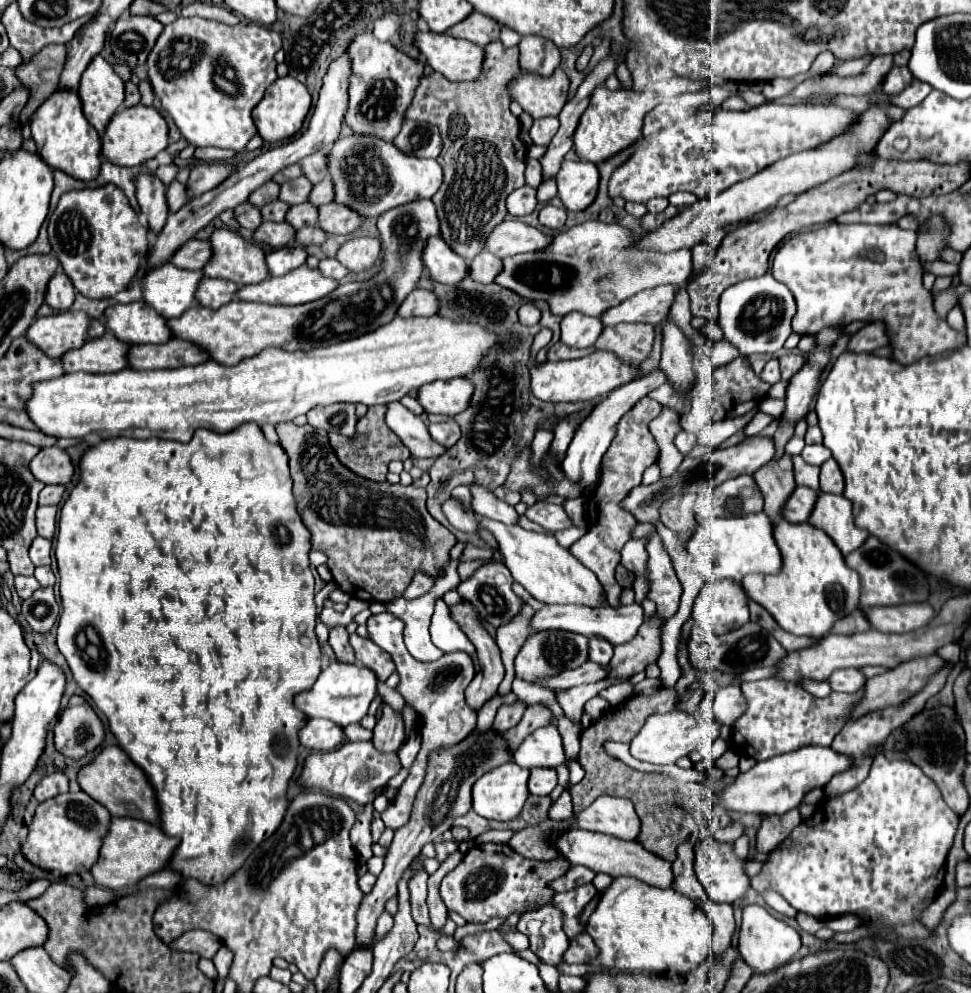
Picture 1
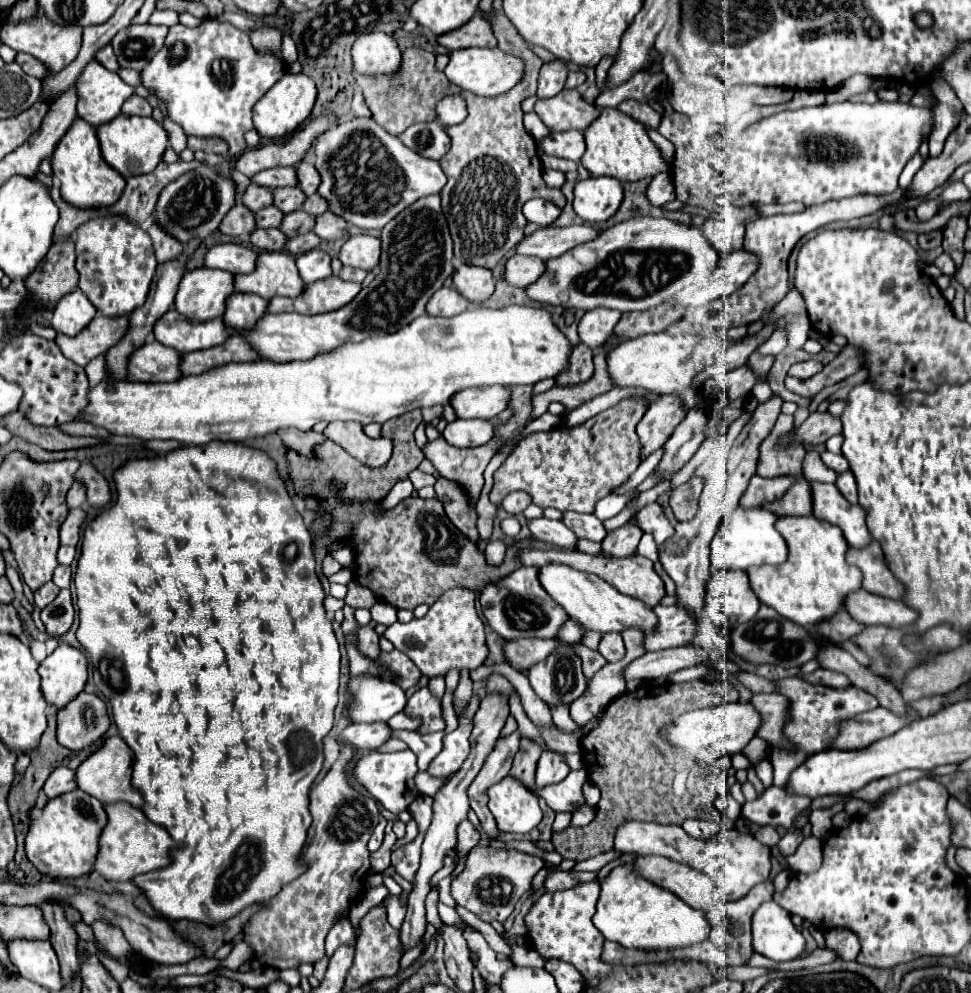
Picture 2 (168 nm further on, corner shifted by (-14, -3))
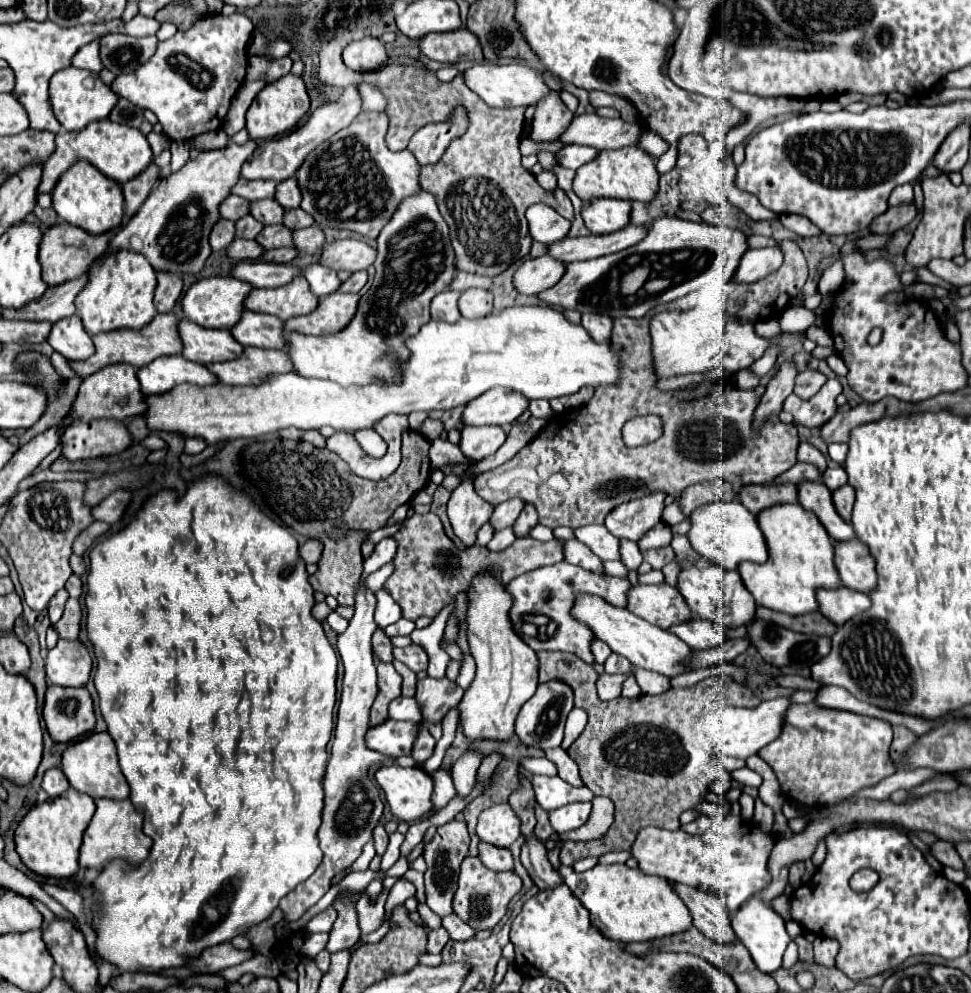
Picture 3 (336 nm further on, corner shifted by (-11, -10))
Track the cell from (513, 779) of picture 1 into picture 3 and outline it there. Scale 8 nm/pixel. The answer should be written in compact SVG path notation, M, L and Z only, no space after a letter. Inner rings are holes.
M507 802L495 804L481 812L477 834L485 842L509 848L521 836L521 820Z

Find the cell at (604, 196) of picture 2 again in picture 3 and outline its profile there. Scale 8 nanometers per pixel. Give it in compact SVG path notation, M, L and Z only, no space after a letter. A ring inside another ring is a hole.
M593 200L593 204L583 206L581 216L585 220L585 226L593 234L609 234L609 232L621 230L629 224L629 212L631 212L631 204L625 204L625 200Z

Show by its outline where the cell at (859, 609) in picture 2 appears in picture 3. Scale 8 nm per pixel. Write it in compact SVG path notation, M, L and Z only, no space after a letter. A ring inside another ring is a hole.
M839 588L839 590L819 590L819 612L825 614L835 624L845 624L845 620L851 620L853 616L865 612L871 608L871 600L867 594Z

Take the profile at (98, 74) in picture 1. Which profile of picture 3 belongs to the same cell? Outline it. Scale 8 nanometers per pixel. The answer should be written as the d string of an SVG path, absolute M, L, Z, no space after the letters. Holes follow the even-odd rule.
M65 68L57 72L51 78L51 104L57 120L65 130L83 130L87 124L103 120L109 116L109 112L115 108L119 96L101 82L99 74L89 72L89 70L79 70L79 68Z

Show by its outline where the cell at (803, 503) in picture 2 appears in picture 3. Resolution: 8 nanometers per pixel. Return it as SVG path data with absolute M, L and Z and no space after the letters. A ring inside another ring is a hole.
M753 484L741 488L741 504L759 514L767 508L779 504L797 504L797 486L795 484Z

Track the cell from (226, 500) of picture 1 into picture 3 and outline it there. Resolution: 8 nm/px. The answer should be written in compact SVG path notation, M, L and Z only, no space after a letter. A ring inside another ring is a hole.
M203 474L201 478L193 480L187 484L185 494L179 494L173 488L161 488L159 492L155 492L153 496L149 496L143 506L133 514L133 518L129 520L129 524L125 524L125 528L121 528L119 532L111 534L109 538L97 542L91 550L89 550L89 574L87 574L87 596L85 596L85 606L87 606L87 638L93 646L93 654L97 658L97 672L95 672L95 688L99 692L99 708L101 714L107 722L109 734L117 744L117 754L119 754L119 764L121 770L129 782L131 788L131 796L129 800L133 802L133 806L137 810L143 812L145 816L145 824L143 824L143 832L147 836L153 838L153 846L151 848L151 856L149 860L145 860L137 870L131 868L129 864L125 864L123 860L113 860L111 864L107 864L103 868L103 872L99 874L99 878L93 882L93 888L101 892L101 902L103 902L103 912L95 914L93 918L93 928L97 930L97 952L101 958L115 962L119 966L117 974L129 972L129 970L143 970L143 972L157 972L161 968L171 968L171 966L183 966L183 960L187 956L197 956L203 948L207 946L215 946L221 942L227 942L239 934L243 934L245 930L249 930L251 926L263 922L279 904L279 900L289 894L299 882L305 882L321 864L323 852L319 848L317 842L317 828L321 824L321 810L323 810L323 772L325 772L325 764L327 764L327 752L325 746L331 738L331 730L333 730L333 704L335 704L335 678L337 678L337 656L333 646L329 644L325 630L321 626L319 620L313 618L311 608L315 606L315 598L313 598L313 588L309 584L309 574L305 568L303 558L299 556L299 542L295 540L295 536L291 534L289 528L285 528L283 524L271 520L265 512L261 512L261 508L257 508L257 504L253 504L251 496L243 490L235 490L223 476L219 474Z

